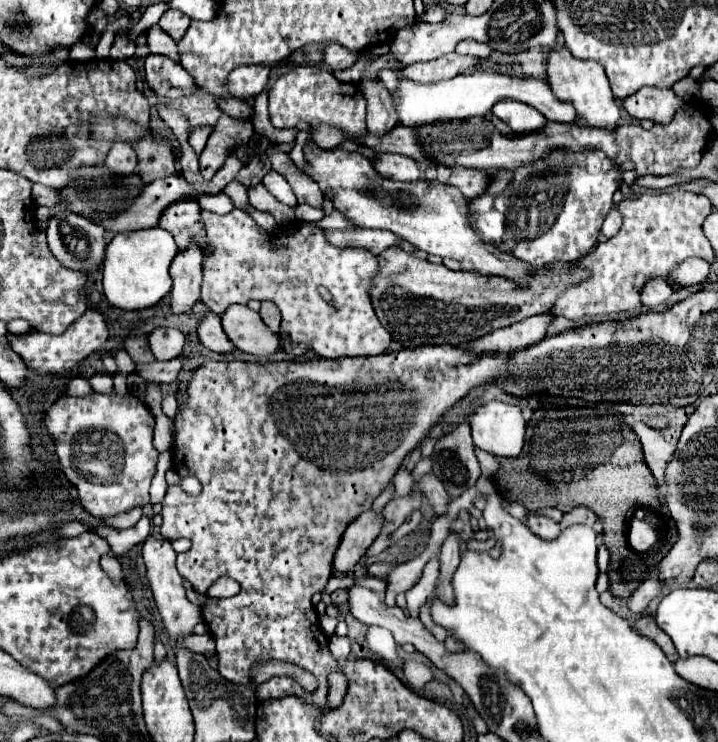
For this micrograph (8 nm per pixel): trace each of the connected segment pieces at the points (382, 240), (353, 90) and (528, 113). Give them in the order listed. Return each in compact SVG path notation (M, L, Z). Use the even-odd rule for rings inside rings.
M341 229L341 231L325 231L325 239L333 247L355 247L355 249L367 249L379 255L383 249L397 243L397 235L391 235L391 231L381 229Z
M297 65L283 73L267 91L269 95L269 117L277 129L297 127L299 123L321 125L329 123L343 129L355 141L367 135L365 127L365 107L361 87L357 83L343 83L333 77L331 71L319 69L317 65Z
M501 99L495 103L493 115L497 115L517 133L529 133L547 123L547 119L535 111L535 107L527 107L527 103L519 103L515 99Z

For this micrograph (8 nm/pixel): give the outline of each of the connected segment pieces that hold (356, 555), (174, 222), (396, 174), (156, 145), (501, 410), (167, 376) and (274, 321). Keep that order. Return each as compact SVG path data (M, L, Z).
M365 511L355 519L335 551L333 557L333 573L349 573L365 555L369 545L375 541L383 525L383 515L375 515L373 511Z
M197 201L173 203L171 207L167 207L159 227L173 235L179 251L185 251L191 243L197 243L201 251L209 247L201 223L201 207Z
M379 153L373 159L373 167L379 175L395 181L415 181L421 177L415 159L399 153Z
M149 137L133 143L139 157L139 173L143 181L151 183L155 179L163 179L169 175L179 175L175 167L175 159L171 153L171 143L161 137Z
M491 401L471 417L475 447L497 457L519 457L525 445L525 427L521 409L503 401Z
M177 357L177 359L171 359L167 363L151 363L145 367L143 375L145 379L157 379L161 383L173 383L179 375L179 371L185 367L185 361L187 357Z
M261 301L261 311L259 311L259 315L261 315L261 319L267 323L267 327L271 329L271 331L279 331L279 323L281 323L281 313L279 313L279 309L277 309L277 305L275 303L271 303L271 301Z

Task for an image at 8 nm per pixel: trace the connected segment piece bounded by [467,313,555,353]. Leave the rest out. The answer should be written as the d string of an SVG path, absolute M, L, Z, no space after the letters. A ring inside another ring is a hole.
M553 313L523 319L509 327L497 329L477 339L475 343L469 343L467 349L475 353L513 353L517 349L525 349L529 345L539 343L545 337L545 331L553 319L555 319Z

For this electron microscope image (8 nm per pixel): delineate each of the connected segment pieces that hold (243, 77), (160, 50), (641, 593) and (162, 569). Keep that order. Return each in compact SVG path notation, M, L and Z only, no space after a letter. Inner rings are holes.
M249 65L245 69L233 69L227 77L227 87L233 97L257 97L269 79L269 67L265 65Z
M153 25L149 31L147 31L147 43L149 43L149 51L151 53L157 53L157 55L165 55L173 61L179 61L179 49L177 49L177 43L165 33L165 31L159 31L159 25Z
M653 575L653 577L647 579L645 583L641 583L641 585L637 587L637 591L629 597L629 601L627 601L629 611L635 613L635 615L643 613L645 607L651 603L651 599L659 595L659 591L661 591L661 581Z
M149 535L145 539L145 543L143 543L143 561L145 561L145 567L147 567L147 579L149 579L149 585L153 589L153 597L155 597L157 609L163 617L165 629L169 631L169 635L173 639L177 639L183 633L193 633L193 627L203 621L199 607L189 603L187 597L185 597L183 577L179 575L179 571L175 567L175 557L177 557L177 553L173 551L173 547L167 539L153 537L153 535Z

